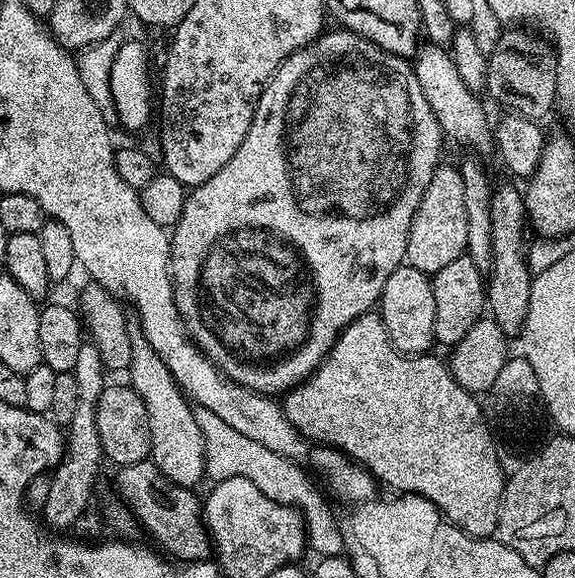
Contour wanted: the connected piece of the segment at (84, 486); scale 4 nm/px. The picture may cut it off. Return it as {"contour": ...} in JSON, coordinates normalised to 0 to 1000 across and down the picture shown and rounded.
{"contour":[[[141,595],[137,621],[125,647],[132,666],[137,668],[137,704],[130,704],[130,725],[123,725],[117,737],[113,789],[104,804],[90,813],[85,830],[89,849],[82,855],[82,870],[68,882],[77,907],[92,919],[125,917],[130,898],[137,898],[144,884],[158,879],[160,867],[155,865],[162,860],[162,844],[169,839],[169,824],[174,822],[176,804],[179,806],[183,798],[183,782],[172,766],[169,692],[186,664],[186,645],[172,621],[172,607],[165,607],[162,595]]]}

